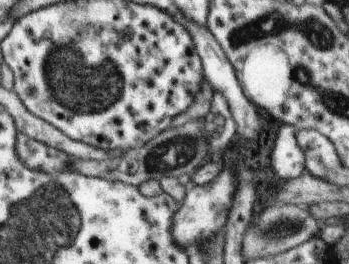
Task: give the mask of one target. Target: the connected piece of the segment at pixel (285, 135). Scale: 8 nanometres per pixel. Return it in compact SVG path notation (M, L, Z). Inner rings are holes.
M282 125L274 138L270 166L280 180L296 178L304 170L304 155L296 142L296 131L293 126Z

